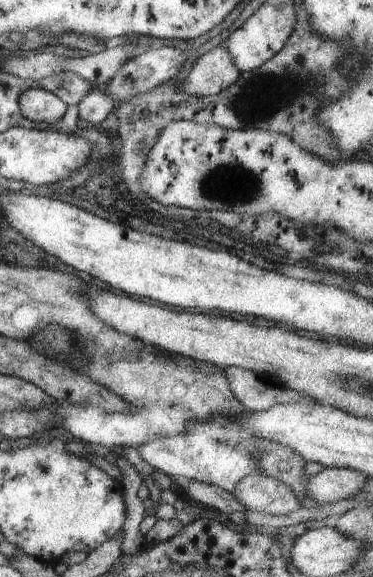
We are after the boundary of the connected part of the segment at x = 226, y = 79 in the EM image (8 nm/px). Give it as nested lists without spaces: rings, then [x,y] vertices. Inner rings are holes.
[[[217,46],[193,64],[184,82],[178,83],[177,90],[185,97],[214,95],[231,86],[239,73],[227,50],[223,46]]]

